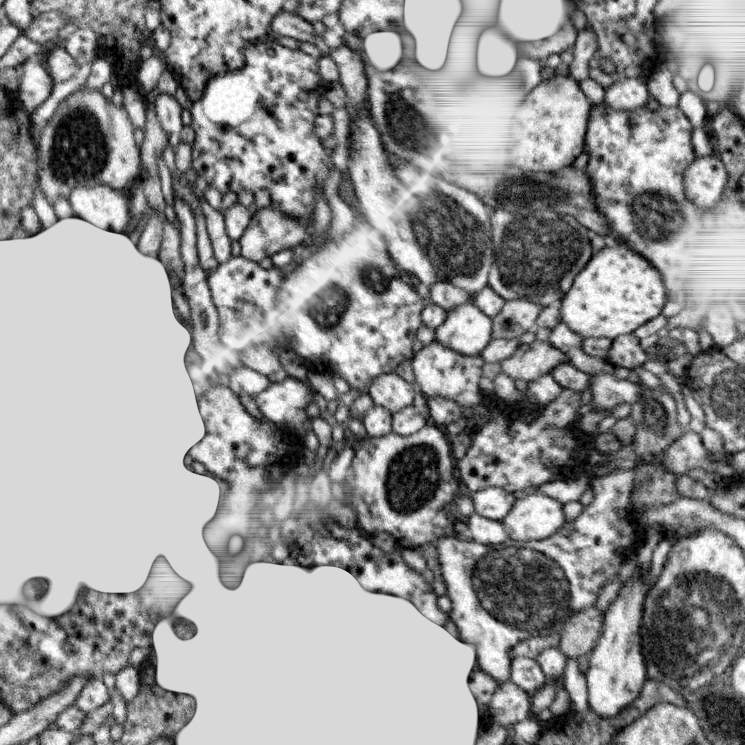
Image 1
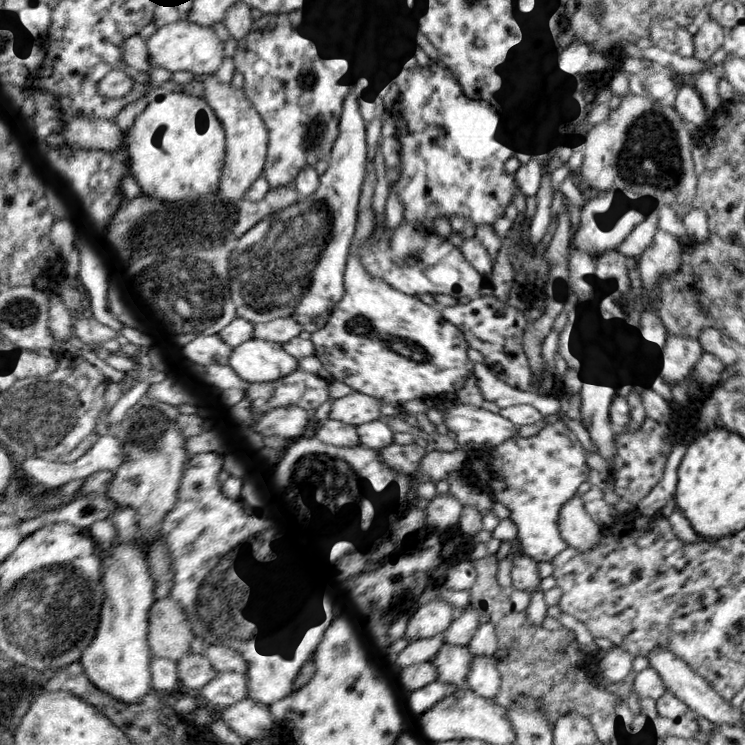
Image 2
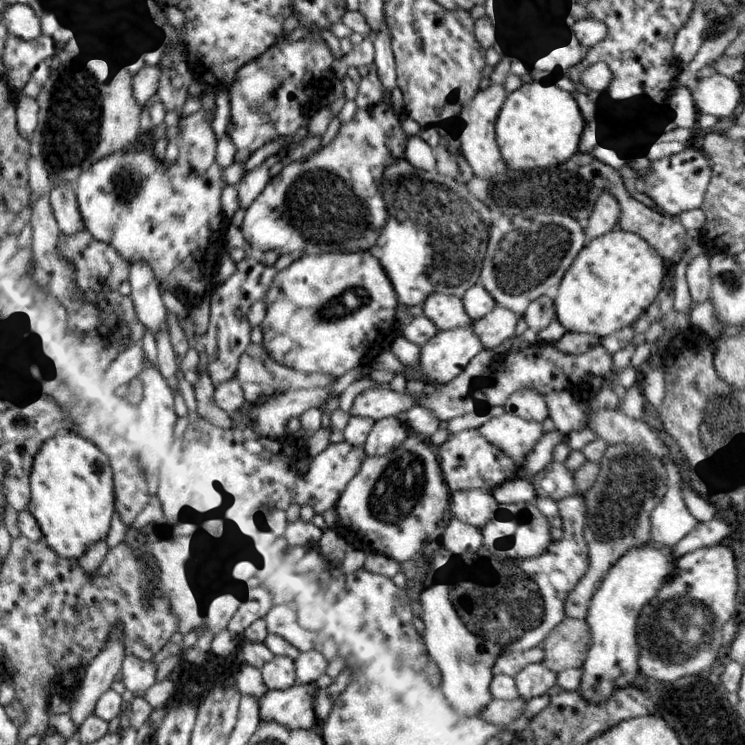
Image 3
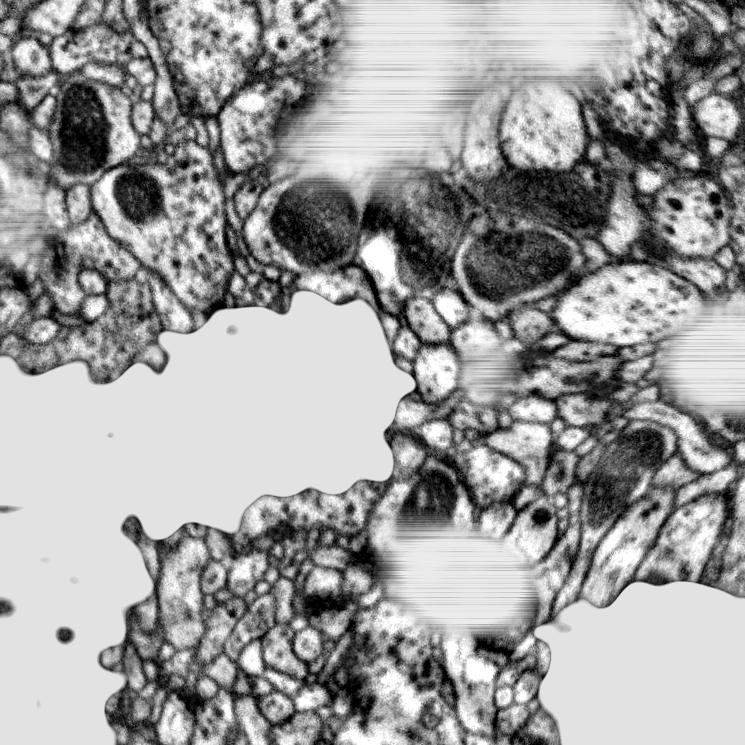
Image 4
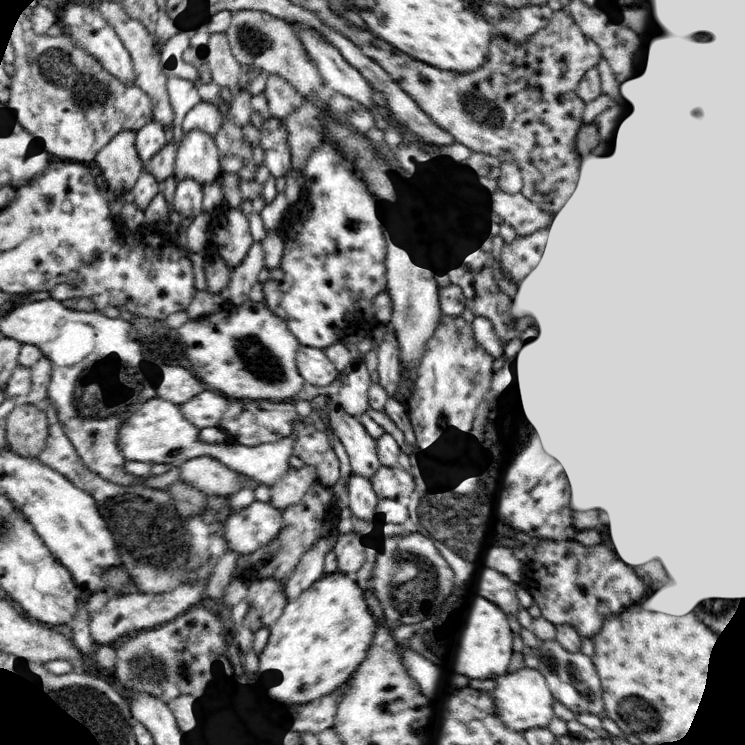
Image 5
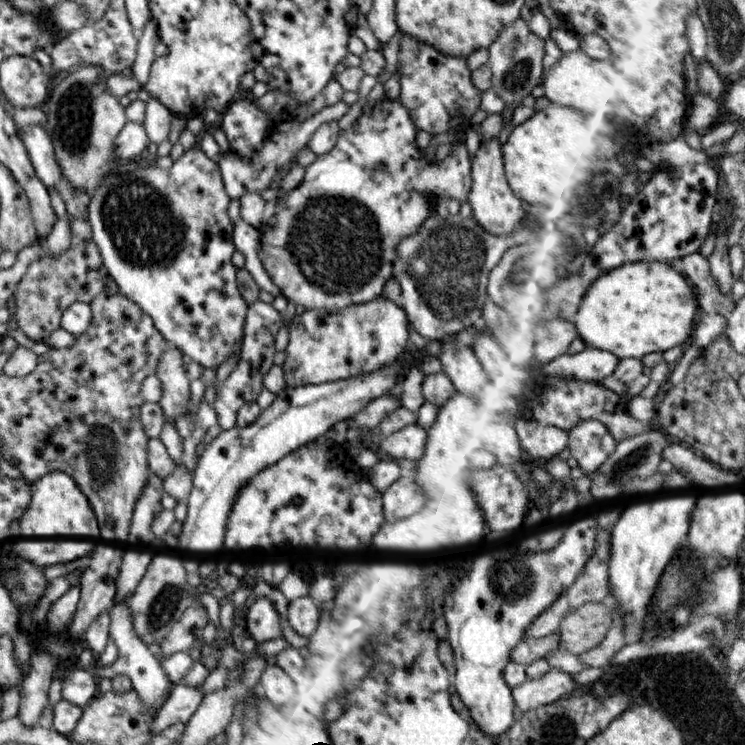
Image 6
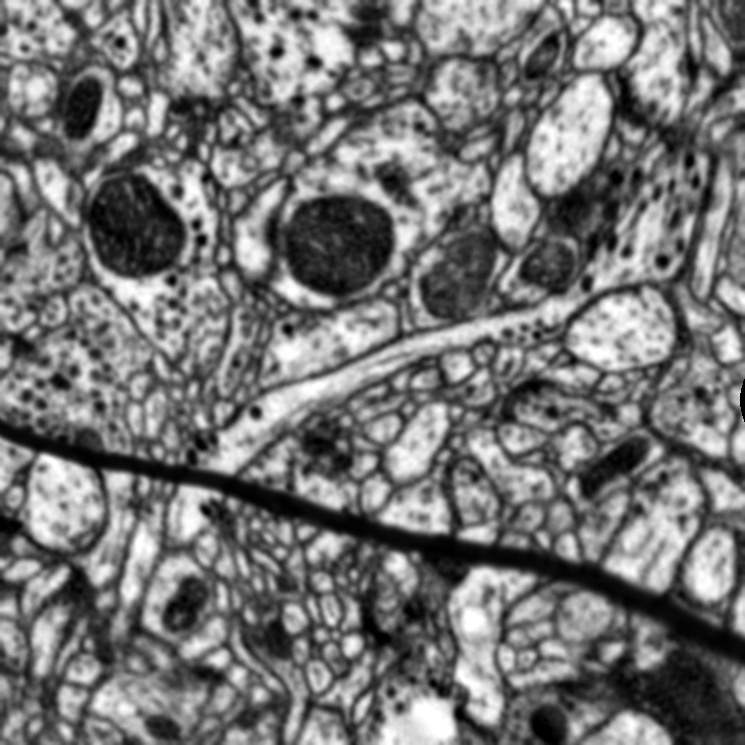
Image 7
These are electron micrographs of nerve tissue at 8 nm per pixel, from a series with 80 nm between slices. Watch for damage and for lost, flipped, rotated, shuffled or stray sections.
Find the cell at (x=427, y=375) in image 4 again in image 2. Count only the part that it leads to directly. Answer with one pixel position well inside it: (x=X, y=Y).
(x=259, y=361)

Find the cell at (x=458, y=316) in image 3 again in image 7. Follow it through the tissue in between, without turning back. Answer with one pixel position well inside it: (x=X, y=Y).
(x=457, y=364)

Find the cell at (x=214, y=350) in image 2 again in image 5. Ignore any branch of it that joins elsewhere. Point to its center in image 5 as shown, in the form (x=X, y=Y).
(x=362, y=498)

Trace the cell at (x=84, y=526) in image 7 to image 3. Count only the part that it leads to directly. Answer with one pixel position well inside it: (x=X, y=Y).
(x=72, y=490)

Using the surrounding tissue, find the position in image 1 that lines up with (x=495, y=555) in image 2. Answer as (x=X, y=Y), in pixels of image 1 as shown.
(x=266, y=552)

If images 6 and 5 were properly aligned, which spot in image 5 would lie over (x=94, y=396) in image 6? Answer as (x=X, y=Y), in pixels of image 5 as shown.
(x=527, y=129)

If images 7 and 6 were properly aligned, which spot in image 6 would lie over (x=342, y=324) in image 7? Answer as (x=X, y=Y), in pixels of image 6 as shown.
(x=355, y=327)

